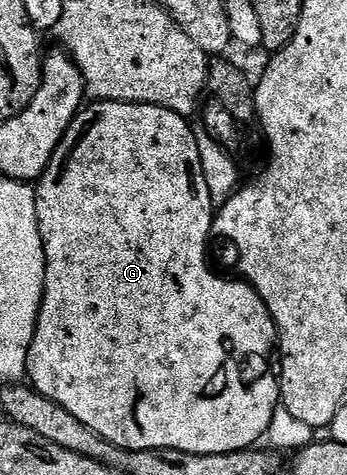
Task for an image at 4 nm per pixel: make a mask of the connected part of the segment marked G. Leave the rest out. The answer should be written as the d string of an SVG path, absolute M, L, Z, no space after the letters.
M94 101L85 109L74 116L72 125L64 133L60 145L54 151L42 178L36 183L36 213L38 214L38 228L42 234L42 244L46 250L46 292L42 295L42 308L38 314L38 324L32 337L30 346L30 356L26 362L29 382L38 394L48 397L56 405L68 409L76 421L84 421L88 429L100 433L108 441L112 441L116 446L123 447L129 451L167 451L176 449L184 453L196 453L197 455L207 455L208 453L232 453L233 451L245 451L253 448L258 438L265 436L270 429L270 422L274 412L280 407L280 379L277 374L270 372L270 350L273 352L276 347L276 332L274 322L264 305L264 301L256 293L256 289L241 278L221 279L218 275L210 272L210 263L206 260L206 242L212 239L214 229L214 217L216 208L212 197L208 193L208 181L204 181L204 165L200 165L200 149L196 145L196 137L191 120L185 115L177 115L163 107L148 105L147 103L107 103L105 101Z

